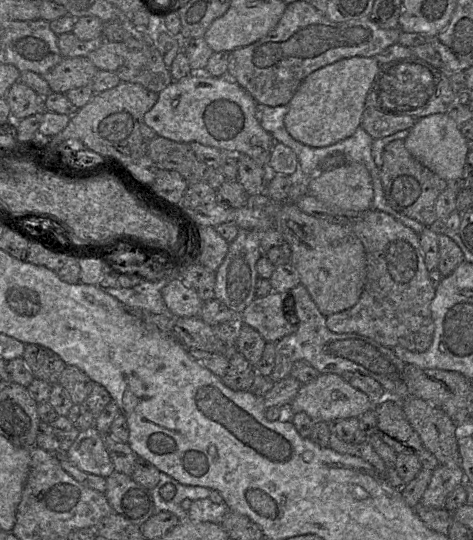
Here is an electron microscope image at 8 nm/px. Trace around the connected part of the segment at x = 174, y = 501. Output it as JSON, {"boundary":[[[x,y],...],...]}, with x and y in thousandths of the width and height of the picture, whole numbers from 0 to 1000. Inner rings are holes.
{"boundary":[[[340,874],[334,896],[317,907],[326,948],[355,946],[383,967],[395,965],[395,946],[383,939],[389,924],[404,928],[442,920],[444,906],[425,900],[389,898]]]}

